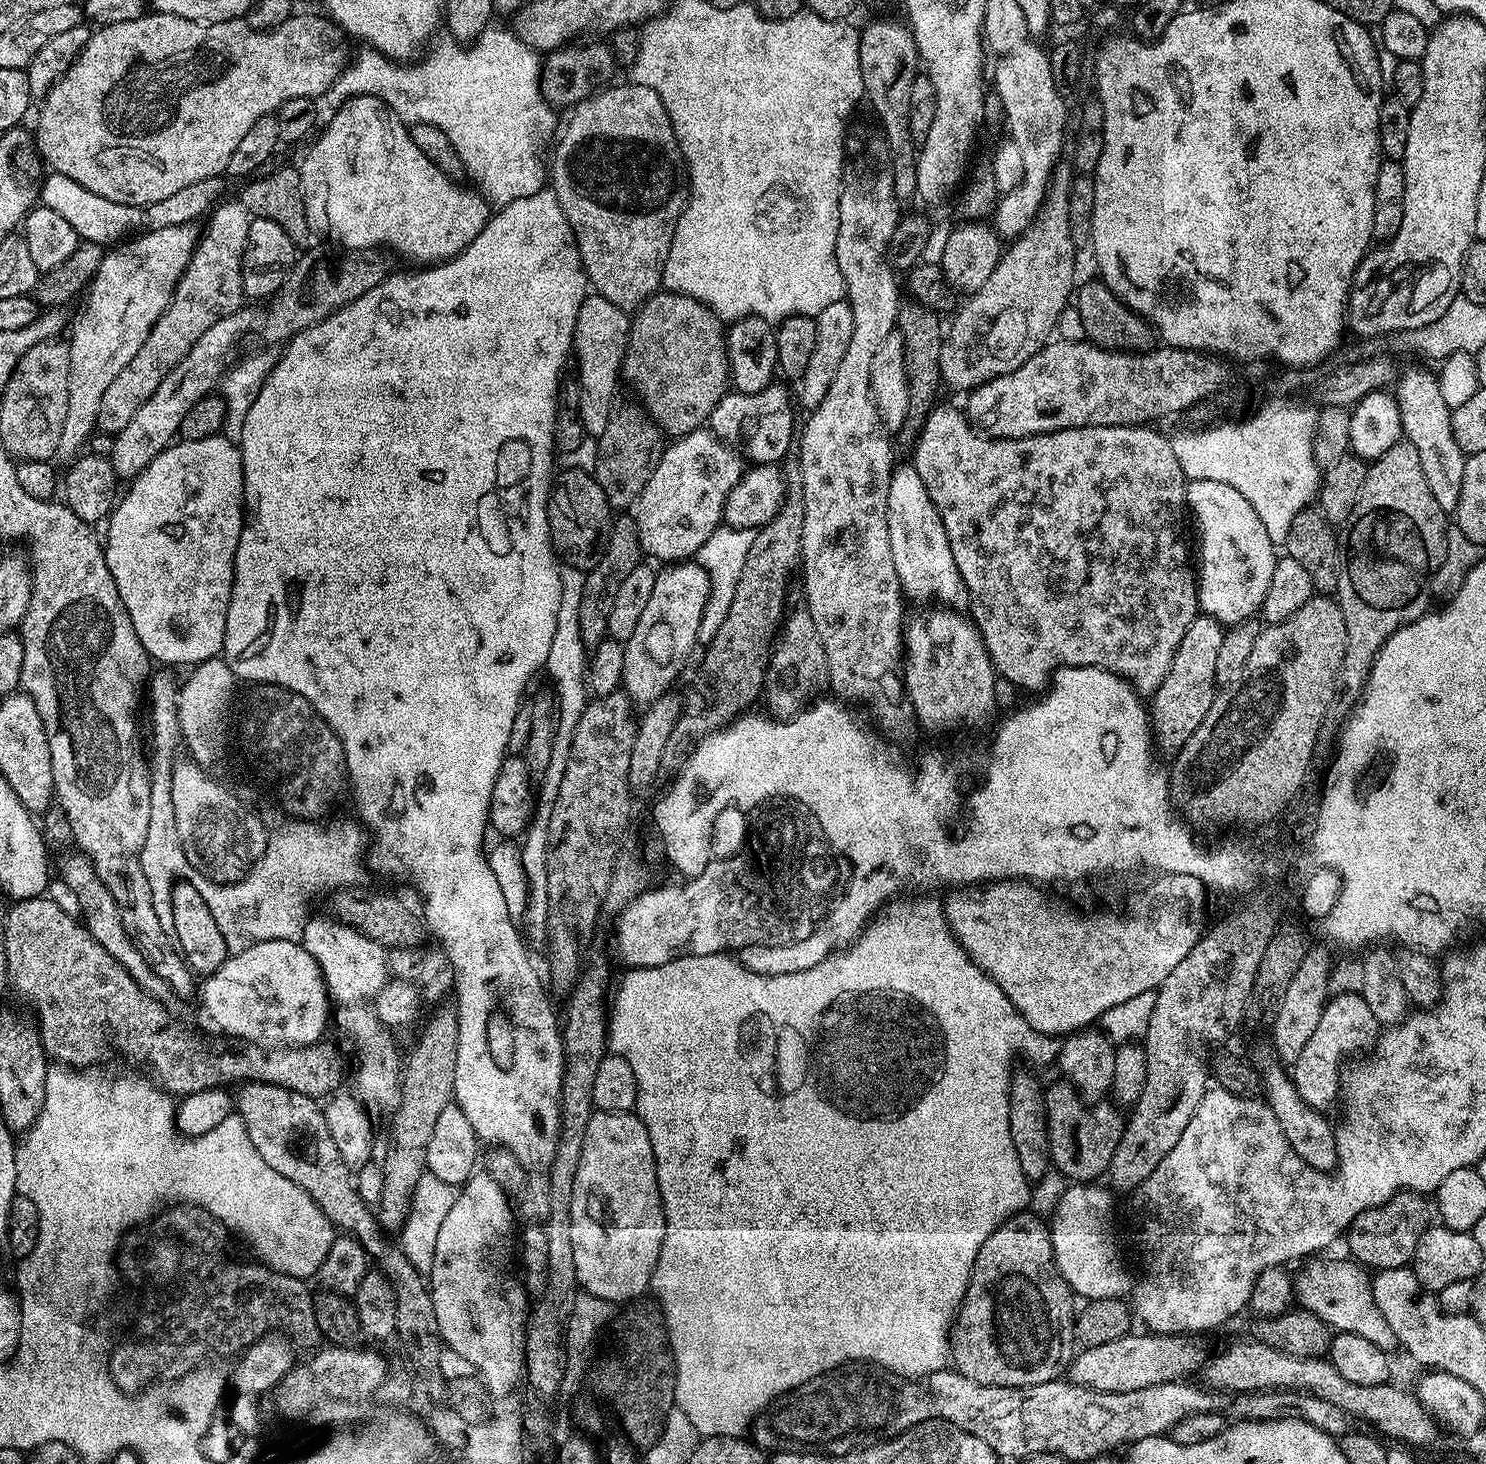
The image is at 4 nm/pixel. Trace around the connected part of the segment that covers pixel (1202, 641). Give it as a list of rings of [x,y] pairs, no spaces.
[[[1197,614],[1190,622],[1186,634],[1182,634],[1182,642],[1178,642],[1174,662],[1170,662],[1170,674],[1166,674],[1166,678],[1162,678],[1162,686],[1151,693],[1150,723],[1154,740],[1169,754],[1182,750],[1190,734],[1202,726],[1202,718],[1206,718],[1206,710],[1210,710],[1214,702],[1218,691],[1214,670],[1225,631],[1225,625],[1219,624],[1214,617]]]

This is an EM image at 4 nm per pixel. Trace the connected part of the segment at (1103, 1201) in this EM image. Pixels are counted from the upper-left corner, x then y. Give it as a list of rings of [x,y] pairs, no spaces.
[[[1072,1182],[1067,1186],[1069,1188],[1061,1194],[1050,1219],[1052,1249],[1062,1278],[1070,1285],[1073,1293],[1077,1297],[1084,1296],[1085,1301],[1127,1297],[1133,1291],[1134,1280],[1128,1277],[1128,1268],[1120,1257],[1120,1244],[1116,1241],[1116,1204],[1112,1201],[1113,1193],[1100,1182]]]

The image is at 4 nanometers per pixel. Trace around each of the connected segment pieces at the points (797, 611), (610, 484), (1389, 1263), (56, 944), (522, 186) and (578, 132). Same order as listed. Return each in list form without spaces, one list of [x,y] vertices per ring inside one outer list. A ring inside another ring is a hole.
[[[789,607],[780,626],[776,643],[772,646],[772,657],[768,663],[768,677],[764,680],[767,711],[776,718],[791,718],[821,695],[828,688],[826,650],[822,638],[818,638],[818,626],[810,618],[807,607]],[[820,692],[820,693],[819,693]]]
[[[620,402],[613,407],[610,422],[606,422],[606,430],[602,430],[602,434],[595,441],[594,475],[609,504],[616,510],[628,510],[635,505],[650,474],[654,474],[654,466],[658,466],[666,447],[665,433],[656,425],[656,421],[639,403],[631,403]]]
[[[1405,1190],[1392,1196],[1380,1207],[1367,1208],[1362,1214],[1358,1214],[1346,1233],[1347,1255],[1368,1270],[1409,1267],[1418,1246],[1418,1238],[1430,1227],[1430,1204],[1424,1200],[1427,1199],[1421,1193]]]
[[[44,896],[17,900],[7,909],[5,954],[11,991],[32,1003],[44,1051],[61,1065],[91,1068],[106,1059],[113,1048],[134,1063],[145,1064],[152,1071],[151,1079],[176,1098],[223,1085],[223,1080],[277,1084],[298,1094],[324,1098],[346,1080],[335,1046],[325,1042],[299,1046],[228,1042],[232,1044],[211,1048],[187,1036],[176,1025],[175,1015],[147,996],[77,917]]]
[[[488,26],[467,46],[461,46],[449,34],[437,35],[423,59],[411,66],[393,62],[375,50],[364,51],[368,52],[362,53],[353,64],[351,61],[340,73],[340,77],[324,92],[322,104],[328,110],[341,108],[355,96],[377,96],[382,102],[386,102],[386,106],[406,126],[438,126],[438,130],[442,130],[442,134],[450,138],[450,146],[458,150],[458,158],[462,158],[465,173],[470,180],[472,176],[471,183],[489,205],[503,206],[518,198],[545,191],[546,168],[545,165],[544,168],[540,165],[540,160],[536,157],[536,131],[540,128],[540,115],[546,111],[540,95],[542,56],[537,49],[522,42],[511,27]]]
[[[631,82],[620,84],[617,88],[607,88],[593,92],[581,104],[577,104],[571,109],[570,115],[572,117],[569,118],[568,125],[565,126],[564,133],[561,134],[560,141],[556,144],[556,153],[552,156],[550,191],[558,198],[558,202],[562,206],[562,214],[566,214],[566,218],[572,227],[572,233],[576,235],[576,248],[580,251],[580,257],[584,263],[584,273],[588,275],[589,285],[599,295],[605,296],[610,302],[614,302],[614,306],[625,310],[635,310],[641,304],[646,303],[651,296],[661,291],[660,279],[666,262],[666,254],[670,254],[670,242],[674,238],[676,220],[684,211],[686,203],[686,176],[682,171],[680,144],[676,140],[674,126],[671,118],[668,117],[666,106],[662,106],[662,98],[658,98],[658,94],[654,94],[654,90]]]

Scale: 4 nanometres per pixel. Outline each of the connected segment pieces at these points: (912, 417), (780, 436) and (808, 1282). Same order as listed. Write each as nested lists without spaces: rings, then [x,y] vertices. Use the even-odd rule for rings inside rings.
[[[921,302],[901,303],[900,312],[896,316],[898,331],[904,338],[904,361],[908,371],[908,393],[910,406],[908,417],[900,428],[898,439],[907,450],[915,449],[916,440],[920,436],[920,427],[937,403],[936,390],[942,386],[940,375],[940,345],[942,343],[942,328],[940,332],[940,316],[935,307]],[[936,400],[936,401],[935,401]]]
[[[779,382],[768,384],[766,390],[758,390],[758,394],[732,390],[716,403],[710,417],[710,431],[719,440],[738,450],[741,457],[749,461],[752,459],[753,465],[780,464],[791,446],[793,449],[794,437],[798,432],[795,411],[793,393],[791,396]]]
[[[908,900],[905,904],[893,903],[876,913],[868,922],[868,927],[860,933],[855,942],[849,943],[846,950],[837,950],[828,956],[818,966],[810,966],[810,970],[802,970],[794,974],[758,974],[741,964],[735,955],[715,952],[701,956],[677,956],[662,966],[649,968],[628,968],[621,978],[620,985],[611,993],[612,1012],[607,1013],[608,1038],[607,1047],[626,1062],[630,1062],[630,1070],[634,1070],[636,1079],[636,1107],[646,1130],[650,1134],[650,1146],[654,1146],[656,1173],[660,1197],[664,1203],[666,1218],[666,1234],[664,1245],[658,1258],[658,1266],[652,1275],[651,1291],[656,1292],[655,1299],[664,1317],[664,1326],[668,1329],[668,1343],[672,1357],[676,1363],[676,1402],[675,1407],[681,1408],[694,1422],[697,1433],[701,1437],[738,1436],[743,1437],[751,1429],[755,1419],[764,1409],[769,1408],[785,1392],[802,1386],[807,1380],[838,1368],[849,1362],[871,1362],[881,1368],[888,1368],[899,1376],[919,1378],[929,1376],[931,1372],[942,1372],[949,1367],[952,1358],[952,1327],[956,1323],[956,1313],[960,1311],[960,1303],[964,1300],[966,1286],[970,1282],[970,1274],[974,1270],[974,1260],[978,1258],[978,1250],[982,1250],[982,1242],[1002,1226],[1010,1217],[1023,1212],[1029,1207],[1028,1199],[1032,1196],[1033,1185],[1022,1172],[1018,1162],[1018,1154],[1014,1150],[1014,1142],[1010,1142],[1010,1114],[1008,1113],[1008,1087],[1012,1084],[1014,1067],[1012,1059],[1019,1052],[1028,1056],[1036,1056],[1040,1048],[1036,1045],[1037,1033],[1029,1028],[1026,1018],[1002,994],[986,973],[983,972],[968,956],[967,950],[958,943],[956,935],[950,930],[947,918],[944,917],[941,905],[924,900]]]

